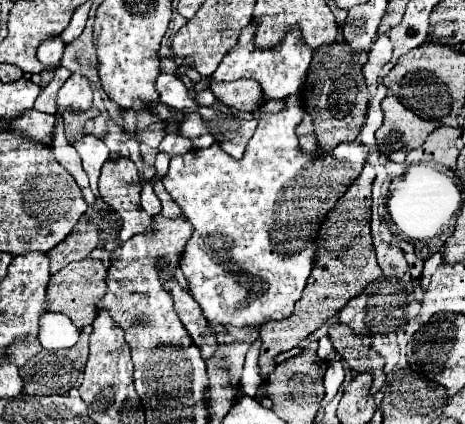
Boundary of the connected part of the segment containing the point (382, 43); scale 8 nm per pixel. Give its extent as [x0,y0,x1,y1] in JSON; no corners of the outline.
[364,34,392,94]

